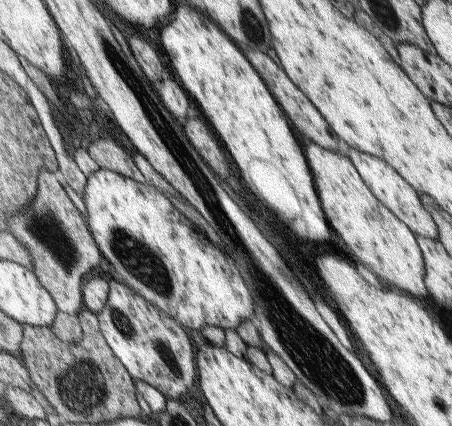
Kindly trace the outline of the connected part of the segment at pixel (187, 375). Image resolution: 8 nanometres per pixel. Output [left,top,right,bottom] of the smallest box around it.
[95,280,195,406]

